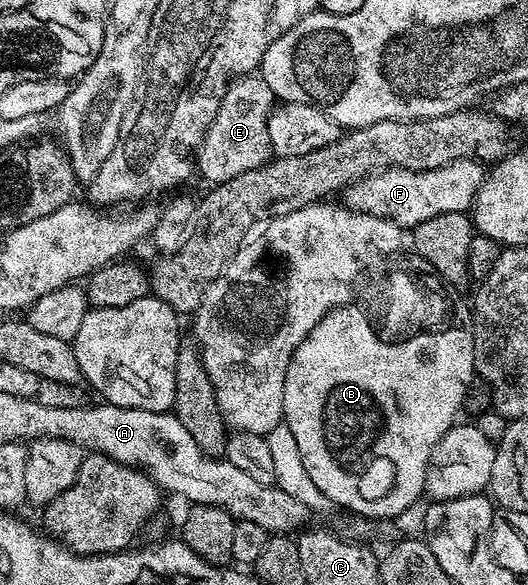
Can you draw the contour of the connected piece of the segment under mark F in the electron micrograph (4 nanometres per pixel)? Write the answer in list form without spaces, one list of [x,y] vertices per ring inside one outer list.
[[[475,158],[455,160],[441,168],[421,172],[409,168],[386,168],[348,185],[342,193],[342,203],[356,212],[374,214],[394,221],[401,229],[411,230],[426,222],[426,218],[434,218],[438,214],[468,212],[476,201],[485,175],[485,165]]]

